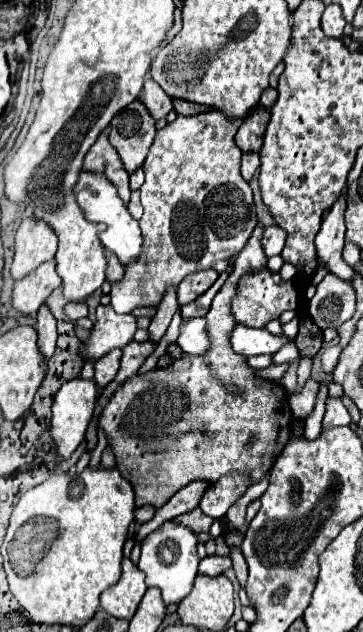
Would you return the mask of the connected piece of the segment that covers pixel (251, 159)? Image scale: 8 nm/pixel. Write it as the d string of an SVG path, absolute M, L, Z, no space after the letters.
M256 152L242 154L242 176L246 180L252 178L252 174L258 170L258 166L260 166L260 160L258 160L258 154Z

